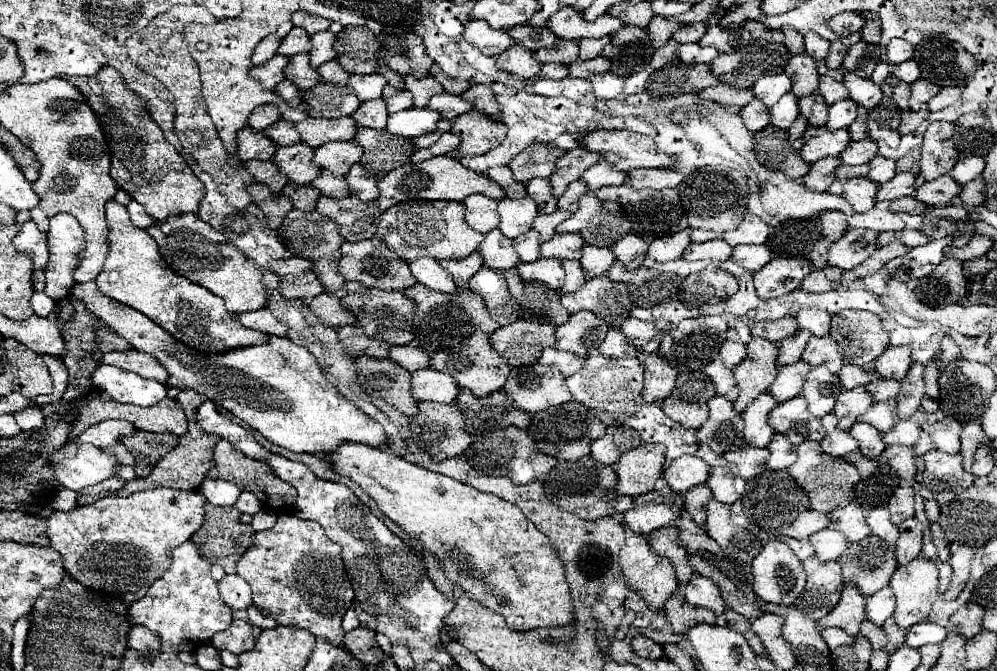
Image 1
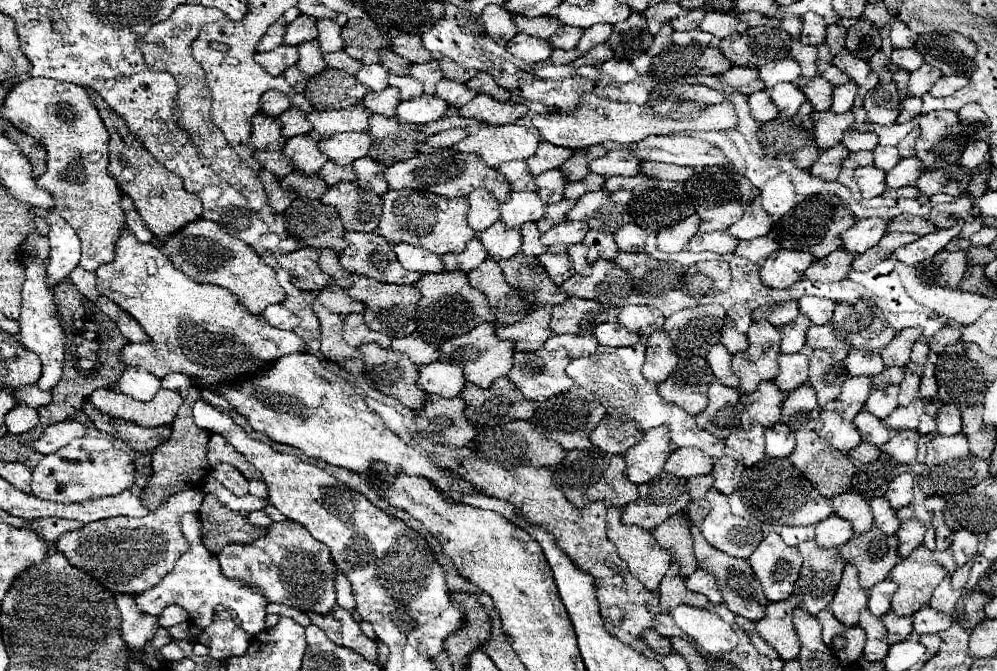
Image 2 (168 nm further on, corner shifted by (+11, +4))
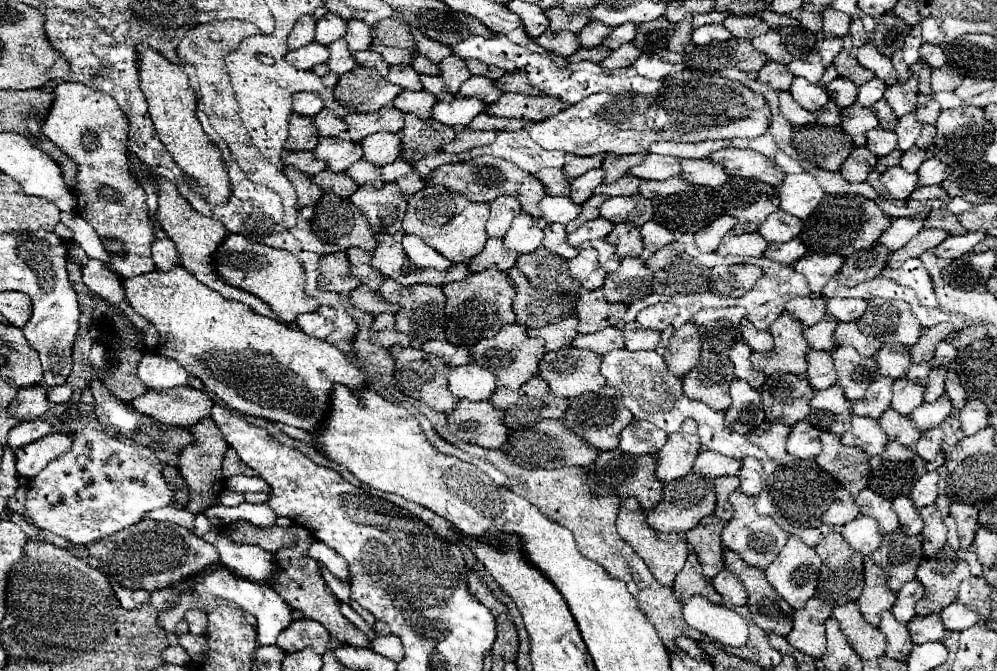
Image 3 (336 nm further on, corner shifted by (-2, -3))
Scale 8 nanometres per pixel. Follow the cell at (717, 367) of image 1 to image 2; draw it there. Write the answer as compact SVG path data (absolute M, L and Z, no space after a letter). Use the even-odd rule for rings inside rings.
M715 345L709 353L707 353L707 363L713 371L713 375L727 387L737 389L739 387L739 379L731 373L731 355L727 353L727 349L723 345Z

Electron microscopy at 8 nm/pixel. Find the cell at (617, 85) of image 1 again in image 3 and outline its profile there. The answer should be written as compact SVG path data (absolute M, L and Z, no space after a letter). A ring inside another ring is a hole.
M642 54L632 66L634 66L636 74L652 78L652 80L660 80L660 78L668 76L674 68L672 62L662 60L658 54Z

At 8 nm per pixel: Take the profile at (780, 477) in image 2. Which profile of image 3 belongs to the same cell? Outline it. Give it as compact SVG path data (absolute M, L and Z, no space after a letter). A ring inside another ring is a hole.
M796 460L794 466L774 470L764 490L756 496L756 508L760 514L776 518L776 522L788 532L790 528L816 528L820 524L844 526L852 522L860 510L856 508L854 496L814 460Z

